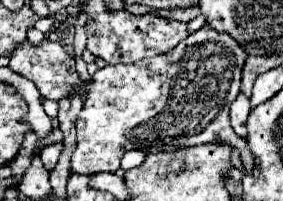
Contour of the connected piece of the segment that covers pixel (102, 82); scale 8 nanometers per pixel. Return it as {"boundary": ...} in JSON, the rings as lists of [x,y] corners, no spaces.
{"boundary":[[[203,26],[167,54],[143,58],[133,64],[115,64],[97,70],[93,74],[87,102],[77,120],[79,142],[71,158],[71,170],[79,174],[117,172],[119,162],[127,150],[141,148],[143,152],[167,152],[209,142],[231,144],[239,150],[239,154],[245,154],[241,156],[243,164],[255,164],[245,140],[233,132],[229,122],[231,102],[241,90],[241,70],[245,58],[245,50],[239,46],[239,42],[233,42],[229,34],[219,34],[211,26]]]}

